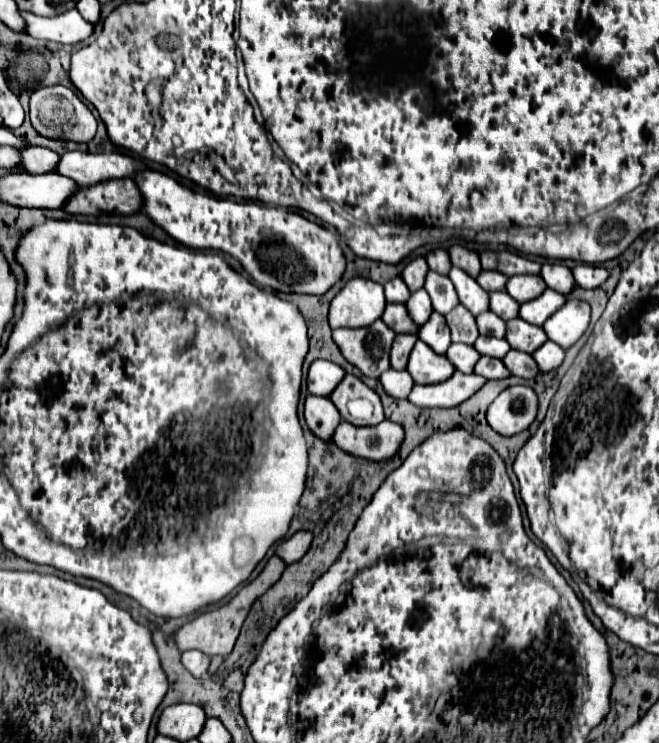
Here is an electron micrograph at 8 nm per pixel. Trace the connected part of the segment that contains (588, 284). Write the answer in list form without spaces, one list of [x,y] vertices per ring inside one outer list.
[[[577,265],[573,269],[573,277],[575,277],[577,285],[583,289],[597,289],[599,285],[603,285],[607,281],[609,271],[601,265]]]

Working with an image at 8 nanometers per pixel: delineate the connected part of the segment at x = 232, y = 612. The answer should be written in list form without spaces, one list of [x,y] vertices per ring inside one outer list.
[[[273,555],[273,557],[269,559],[267,567],[261,571],[261,575],[259,575],[255,581],[251,581],[249,585],[245,585],[227,605],[223,605],[223,607],[219,607],[219,609],[213,609],[213,611],[207,611],[207,613],[203,613],[203,615],[199,615],[197,619],[193,619],[191,623],[183,625],[183,627],[175,633],[177,647],[179,647],[181,651],[199,649],[199,651],[203,651],[205,655],[223,655],[223,657],[229,655],[229,653],[233,651],[235,639],[237,639],[237,635],[239,635],[239,631],[241,631],[241,625],[243,625],[243,621],[245,621],[251,605],[253,605],[255,599],[261,597],[275,581],[281,579],[285,567],[287,567],[287,565],[283,563],[283,559],[279,559],[277,555]]]

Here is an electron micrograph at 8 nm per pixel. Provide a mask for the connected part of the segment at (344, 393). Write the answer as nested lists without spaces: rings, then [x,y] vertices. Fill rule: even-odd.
[[[345,375],[343,381],[337,385],[337,389],[331,393],[329,399],[335,403],[335,407],[339,409],[341,417],[343,417],[347,423],[351,423],[351,425],[357,425],[357,427],[359,427],[359,425],[377,425],[377,423],[381,423],[381,421],[385,419],[379,395],[377,395],[373,389],[369,389],[369,387],[367,387],[361,379],[357,379],[355,375]],[[359,397],[369,399],[369,401],[373,403],[373,407],[375,407],[373,417],[371,417],[369,421],[353,419],[353,417],[349,415],[349,411],[347,411],[347,403],[349,403],[351,399],[359,399]]]

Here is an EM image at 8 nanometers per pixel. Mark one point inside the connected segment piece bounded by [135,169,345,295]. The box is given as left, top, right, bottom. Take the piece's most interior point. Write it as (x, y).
(199, 220)

